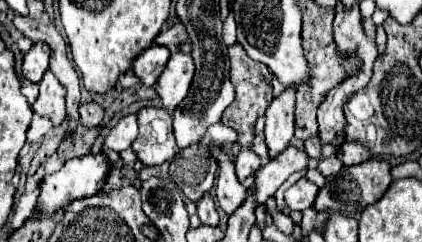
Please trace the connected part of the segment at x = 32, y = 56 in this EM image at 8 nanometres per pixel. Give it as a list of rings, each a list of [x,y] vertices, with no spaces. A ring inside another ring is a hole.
[[[42,41],[34,43],[32,49],[24,55],[22,63],[22,75],[28,81],[40,81],[44,71],[48,69],[48,59],[50,59],[50,47]]]

